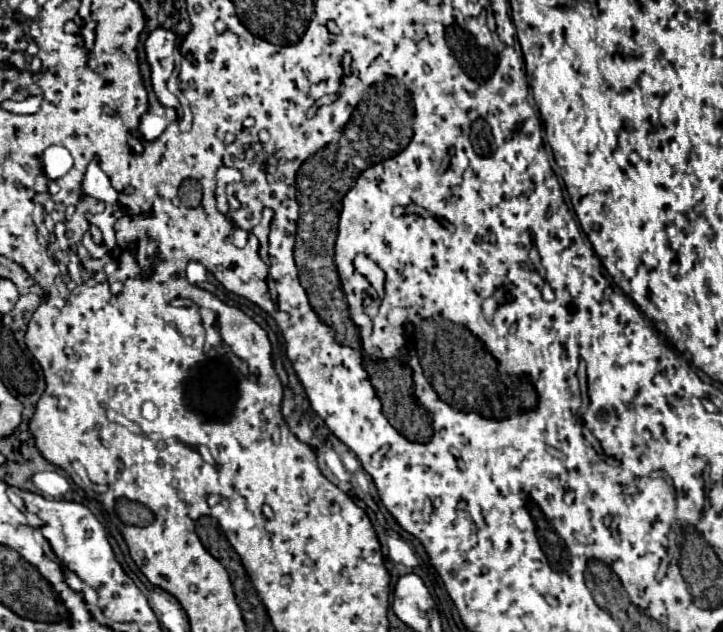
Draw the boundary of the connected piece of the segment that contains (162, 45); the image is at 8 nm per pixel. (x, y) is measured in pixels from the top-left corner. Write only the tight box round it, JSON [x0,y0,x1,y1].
[145,30,177,68]

